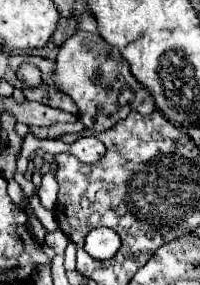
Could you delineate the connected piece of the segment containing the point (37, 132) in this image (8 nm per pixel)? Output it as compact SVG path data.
M75 122L75 124L55 124L50 127L33 127L31 132L38 138L45 138L50 140L57 139L57 136L65 134L65 132L81 132L83 124Z

